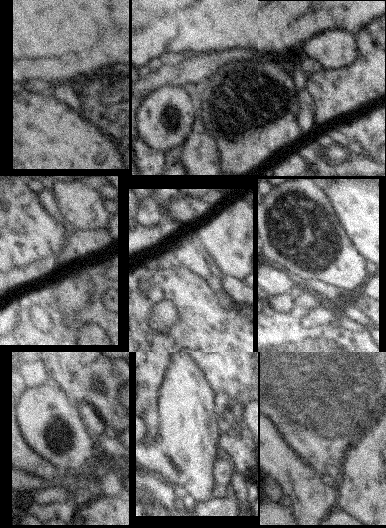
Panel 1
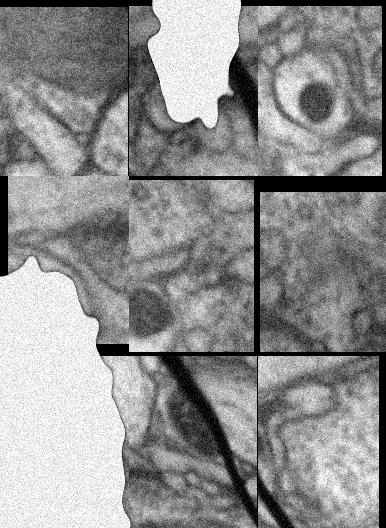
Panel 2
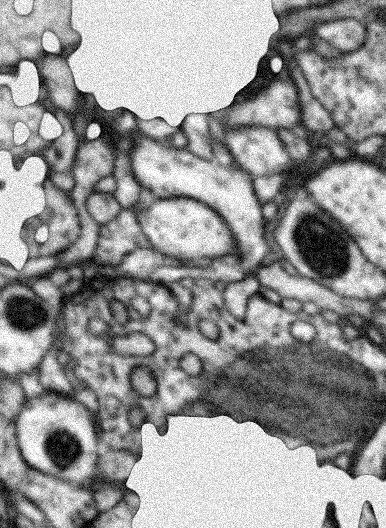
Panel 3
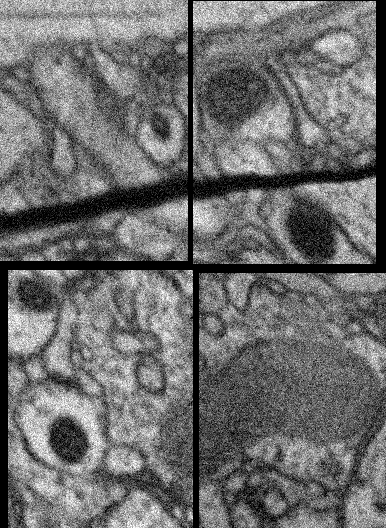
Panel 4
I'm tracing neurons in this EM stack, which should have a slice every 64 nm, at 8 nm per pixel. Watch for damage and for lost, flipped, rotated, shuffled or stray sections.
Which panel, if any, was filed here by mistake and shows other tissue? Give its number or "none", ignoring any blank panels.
none

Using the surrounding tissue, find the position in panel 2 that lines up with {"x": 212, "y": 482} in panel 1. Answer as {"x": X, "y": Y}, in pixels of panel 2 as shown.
{"x": 348, "y": 336}

